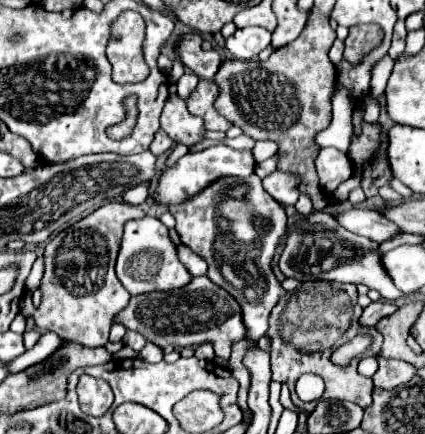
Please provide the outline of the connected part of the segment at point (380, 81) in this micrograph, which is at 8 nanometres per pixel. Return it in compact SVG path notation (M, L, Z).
M389 54L383 56L383 60L379 60L371 68L371 88L369 88L369 96L371 98L375 98L375 100L381 98L381 94L385 92L385 86L387 86L391 70L393 70L393 58Z

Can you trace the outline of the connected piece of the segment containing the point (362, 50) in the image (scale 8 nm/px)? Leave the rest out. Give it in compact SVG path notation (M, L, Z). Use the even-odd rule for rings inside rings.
M359 24L349 30L345 38L345 60L359 62L367 52L371 52L383 38L381 28L375 24Z

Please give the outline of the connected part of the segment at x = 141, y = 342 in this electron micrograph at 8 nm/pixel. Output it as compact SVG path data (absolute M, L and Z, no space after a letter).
M127 330L127 332L125 332L123 342L125 342L127 346L131 346L133 350L141 350L141 348L147 344L147 340L145 340L139 332L133 332L133 330Z

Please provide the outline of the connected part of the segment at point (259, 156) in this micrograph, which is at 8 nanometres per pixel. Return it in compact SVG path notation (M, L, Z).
M257 142L257 144L253 146L253 150L251 150L251 154L255 156L257 162L271 158L275 152L277 152L277 144L275 144L275 142Z

